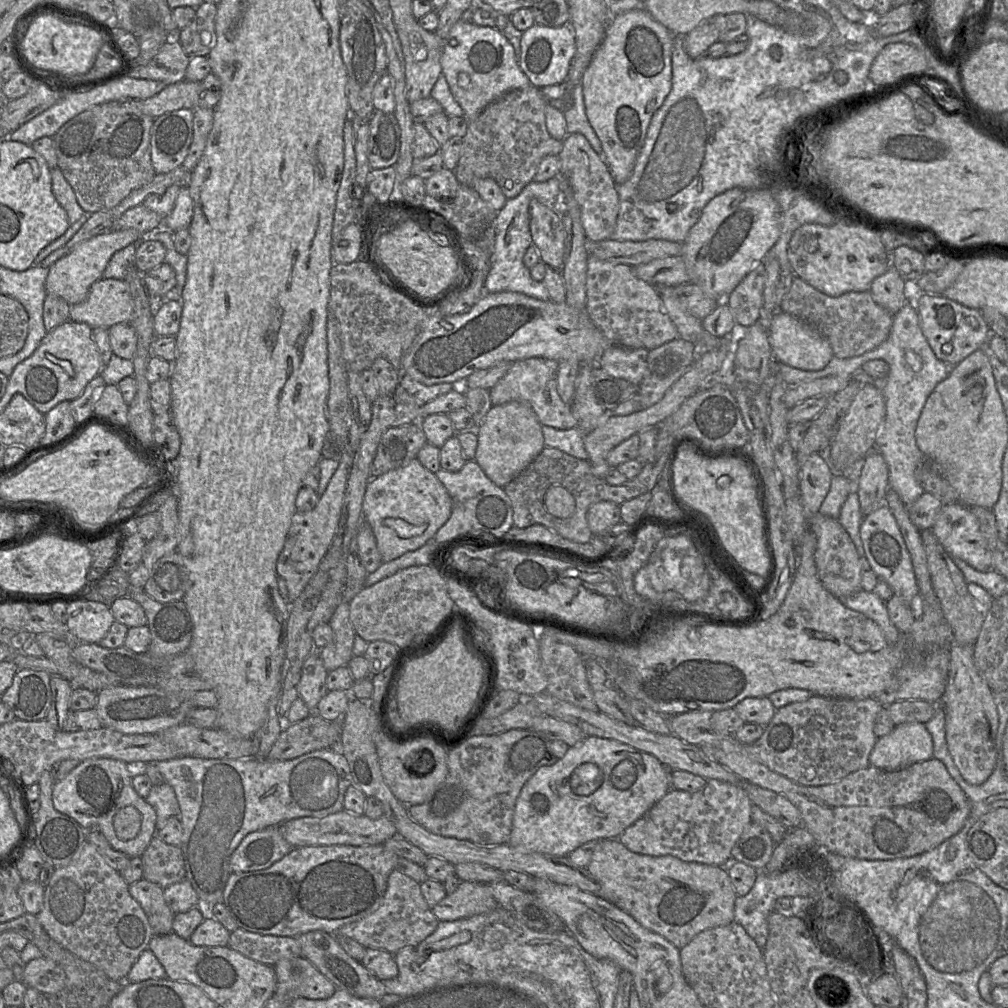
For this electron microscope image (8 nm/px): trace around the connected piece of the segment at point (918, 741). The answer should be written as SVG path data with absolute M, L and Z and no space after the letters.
M903 723L876 740L869 756L869 766L897 771L931 758L933 741L925 724Z

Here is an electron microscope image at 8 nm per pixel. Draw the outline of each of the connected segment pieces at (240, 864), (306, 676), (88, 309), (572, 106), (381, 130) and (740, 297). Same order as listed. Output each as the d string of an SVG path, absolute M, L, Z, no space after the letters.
M280 825L247 834L229 858L233 873L262 870L282 859L294 847L282 836Z
M314 650L305 660L301 679L298 684L298 695L310 711L315 712L319 701L327 694L326 677L328 671L318 650Z
M101 278L91 285L82 302L70 305L69 319L109 329L117 323L129 323L132 314L133 299L125 280Z
M581 83L576 85L573 89L569 89L568 93L566 89L566 93L562 100L565 102L563 115L567 124L567 134L582 134L593 150L598 155L602 155L603 150L601 142L592 129L585 113Z
M375 110L369 121L368 160L371 169L395 166L400 154L401 130L395 113Z
M761 262L745 276L737 287L726 297L735 322L750 327L761 316L766 270Z

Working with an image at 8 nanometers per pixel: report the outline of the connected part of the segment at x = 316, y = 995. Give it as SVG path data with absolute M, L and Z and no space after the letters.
M304 956L278 961L274 966L276 991L278 995L288 995L289 1001L297 998L327 999L336 991L335 986Z

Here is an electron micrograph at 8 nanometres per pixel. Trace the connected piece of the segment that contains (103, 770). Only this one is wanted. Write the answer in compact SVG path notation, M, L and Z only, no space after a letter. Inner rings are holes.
M111 758L83 760L62 780L53 785L54 808L74 819L85 830L99 830L112 848L130 858L141 857L156 834L156 812L139 796L131 784L132 767L123 761ZM134 806L141 814L141 826L135 838L120 840L113 828L113 818L119 809Z

